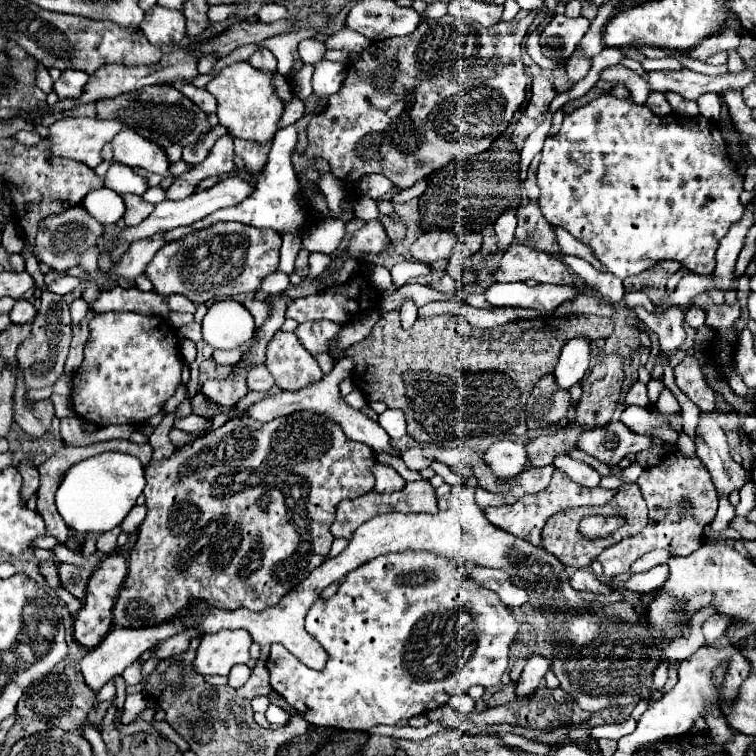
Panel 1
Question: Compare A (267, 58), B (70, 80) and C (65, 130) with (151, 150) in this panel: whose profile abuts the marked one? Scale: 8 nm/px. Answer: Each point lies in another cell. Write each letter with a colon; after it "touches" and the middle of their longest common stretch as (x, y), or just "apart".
A: apart
B: apart
C: touches (116, 134)

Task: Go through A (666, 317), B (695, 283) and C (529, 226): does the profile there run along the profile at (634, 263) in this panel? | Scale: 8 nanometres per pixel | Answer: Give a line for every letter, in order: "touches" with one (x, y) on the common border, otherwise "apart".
A: apart
B: touches (700, 274)
C: touches (543, 214)

